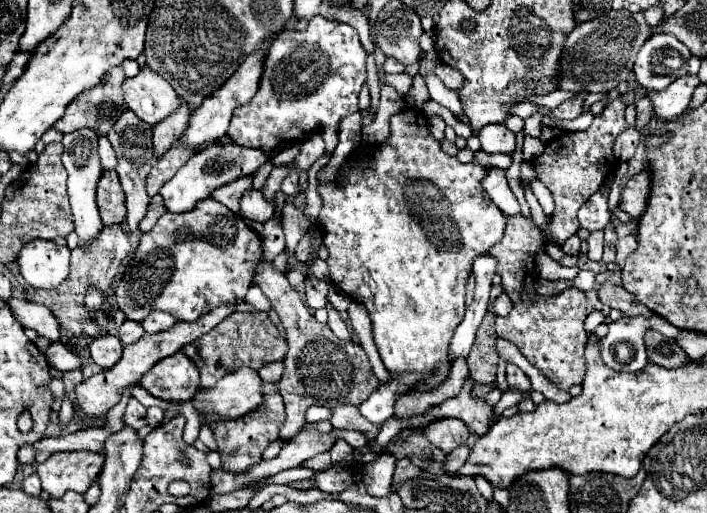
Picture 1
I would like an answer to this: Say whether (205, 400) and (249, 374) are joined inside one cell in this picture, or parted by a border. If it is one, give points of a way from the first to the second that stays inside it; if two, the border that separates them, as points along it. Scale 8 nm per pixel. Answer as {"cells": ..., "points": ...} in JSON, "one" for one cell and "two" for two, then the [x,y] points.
{"cells":"one","points":[[227,393]]}

